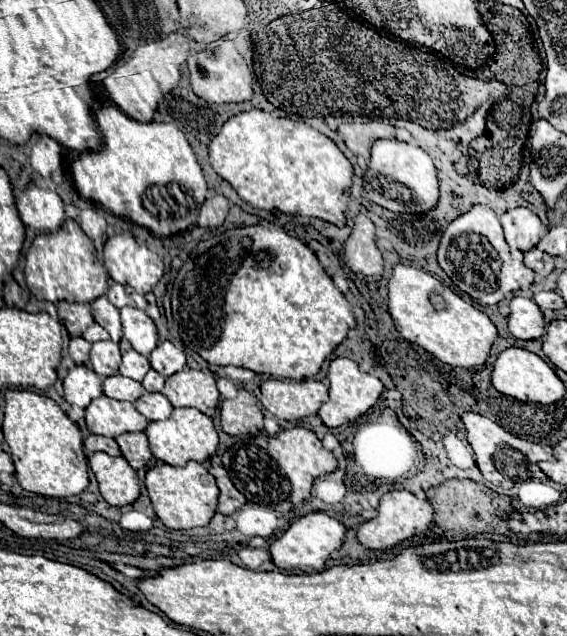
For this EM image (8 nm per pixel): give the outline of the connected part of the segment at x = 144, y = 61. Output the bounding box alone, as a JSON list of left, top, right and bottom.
[90,27,191,123]

